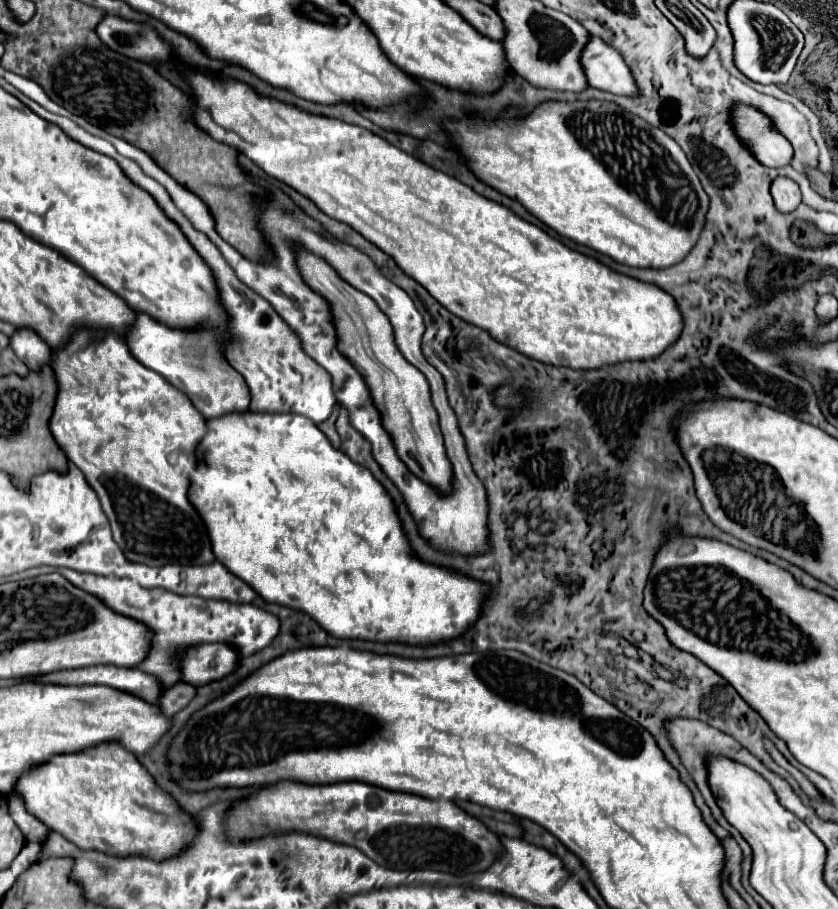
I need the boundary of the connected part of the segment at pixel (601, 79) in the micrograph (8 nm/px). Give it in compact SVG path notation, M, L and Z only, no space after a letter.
M590 36L586 48L582 50L580 64L588 84L594 88L622 96L634 96L638 92L620 52L598 36Z

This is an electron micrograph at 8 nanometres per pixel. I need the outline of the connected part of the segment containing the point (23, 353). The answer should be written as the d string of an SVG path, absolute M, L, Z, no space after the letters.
M18 328L10 336L10 348L16 352L16 356L30 370L38 370L40 364L48 364L48 360L50 360L50 348L48 348L48 344L32 328Z

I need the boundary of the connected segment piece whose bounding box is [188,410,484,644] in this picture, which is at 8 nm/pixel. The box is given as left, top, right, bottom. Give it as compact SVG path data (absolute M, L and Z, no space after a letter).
M232 412L224 414L224 418L206 420L206 434L200 440L202 460L204 466L196 466L190 476L188 500L196 508L198 516L208 528L208 536L212 542L212 552L216 560L220 560L232 574L244 578L264 600L276 602L282 606L290 606L296 610L304 610L310 614L326 632L336 638L364 638L364 640L378 640L378 642L406 642L406 644L428 644L428 642L442 642L460 636L480 614L480 594L484 594L484 586L476 586L470 578L464 578L458 572L448 568L432 566L420 562L408 550L408 538L400 528L400 520L396 516L394 504L380 482L362 466L356 466L350 458L340 454L328 438L318 430L314 422L308 418L294 414L294 412Z

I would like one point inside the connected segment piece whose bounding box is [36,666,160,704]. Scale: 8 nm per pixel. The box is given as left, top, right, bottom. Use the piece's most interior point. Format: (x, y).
(145, 686)

